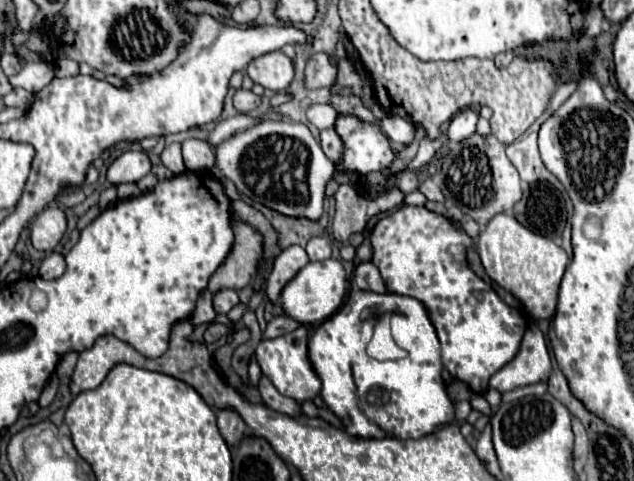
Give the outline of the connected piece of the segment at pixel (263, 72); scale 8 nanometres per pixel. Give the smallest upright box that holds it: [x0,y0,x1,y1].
[247,51,293,91]

